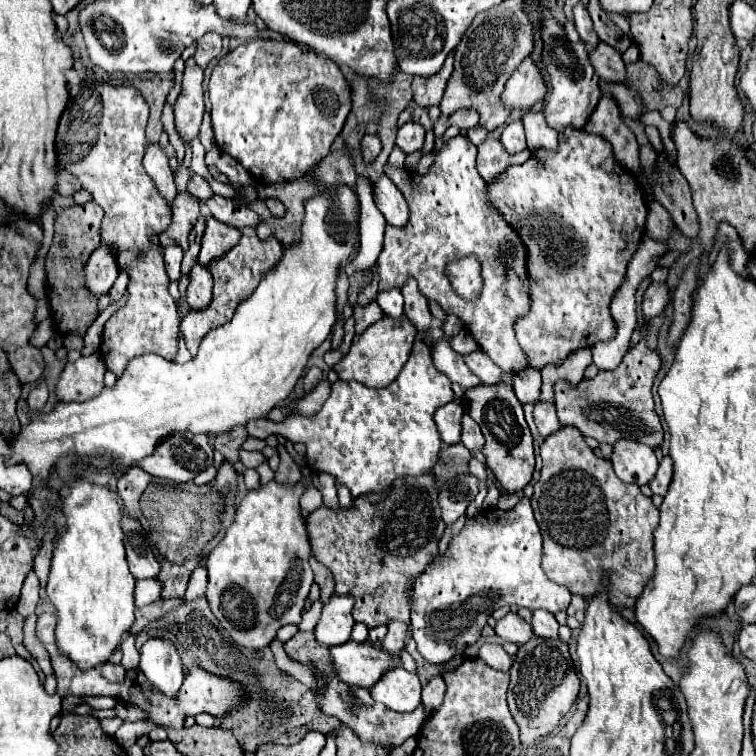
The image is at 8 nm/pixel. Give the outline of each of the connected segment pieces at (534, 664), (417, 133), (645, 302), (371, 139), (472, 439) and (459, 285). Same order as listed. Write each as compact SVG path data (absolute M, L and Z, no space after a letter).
M532 636L518 648L514 664L510 668L508 706L516 724L520 726L520 740L524 746L532 746L538 738L554 732L554 728L578 698L578 688L580 682L568 654L568 646L562 640Z
M406 122L398 134L396 134L396 146L404 152L404 154L412 154L416 150L422 150L424 144L424 134L426 130L416 124L416 122Z
M650 284L648 290L642 296L642 304L640 304L642 316L646 320L656 318L658 314L662 314L668 300L670 300L670 296L668 296L668 286L666 284Z
M366 134L362 138L362 154L364 154L364 162L372 162L382 150L382 142L376 134Z
M470 416L462 418L462 444L472 452L480 452L484 446L484 436L480 432L480 426Z
M462 258L452 264L448 264L446 274L456 288L456 292L470 300L480 294L480 264L474 258Z

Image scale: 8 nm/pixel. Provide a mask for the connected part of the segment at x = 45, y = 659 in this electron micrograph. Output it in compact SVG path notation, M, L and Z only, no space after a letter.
M36 614L28 616L26 622L24 622L24 646L26 646L26 650L32 654L32 658L38 662L40 670L42 670L46 676L50 676L50 674L52 674L50 656L48 656L46 648L36 640L34 628L36 628Z

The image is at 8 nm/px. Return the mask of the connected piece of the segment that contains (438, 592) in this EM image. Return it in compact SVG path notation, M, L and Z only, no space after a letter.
M520 498L520 502L508 512L492 508L492 510L482 510L474 518L470 518L466 526L460 530L460 534L452 538L446 554L442 554L442 558L434 566L430 566L424 574L420 574L414 582L410 630L420 656L430 664L448 662L454 654L460 654L466 646L474 644L480 638L480 630L488 624L488 616L500 606L518 606L528 610L546 608L552 614L568 610L572 596L570 590L552 582L544 574L540 562L542 562L542 534L532 516L528 498Z

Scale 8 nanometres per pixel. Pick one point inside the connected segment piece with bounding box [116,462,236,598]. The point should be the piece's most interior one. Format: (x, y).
(184, 522)

